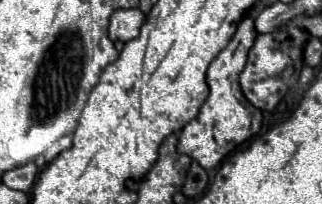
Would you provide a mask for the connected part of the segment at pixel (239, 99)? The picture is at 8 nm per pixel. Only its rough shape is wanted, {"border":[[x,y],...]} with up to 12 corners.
{"border":[[244,18],[206,72],[178,152],[206,170],[258,134],[262,112],[238,74],[256,38]]}

